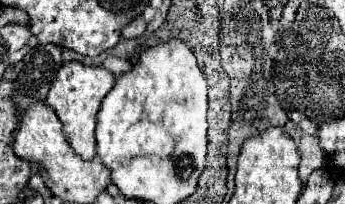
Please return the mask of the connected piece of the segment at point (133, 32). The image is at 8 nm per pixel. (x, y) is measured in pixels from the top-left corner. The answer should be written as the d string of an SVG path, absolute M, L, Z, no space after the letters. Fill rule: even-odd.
M139 16L139 18L135 18L135 20L131 20L125 28L123 28L123 32L121 32L121 36L123 38L137 38L137 36L141 36L143 32L145 32L145 20L143 20L143 16Z

